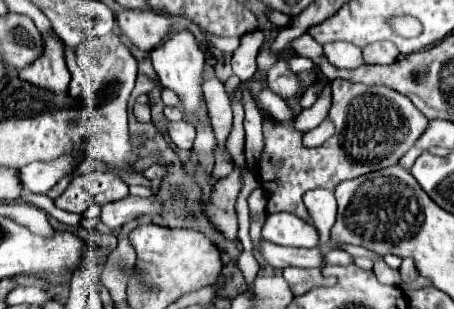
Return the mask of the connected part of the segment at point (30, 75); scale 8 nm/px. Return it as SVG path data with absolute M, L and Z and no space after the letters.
M43 36L43 40L45 40L45 52L41 54L39 60L35 60L31 66L21 70L19 78L43 90L51 90L53 94L65 94L71 74L65 66L63 46L57 38Z

